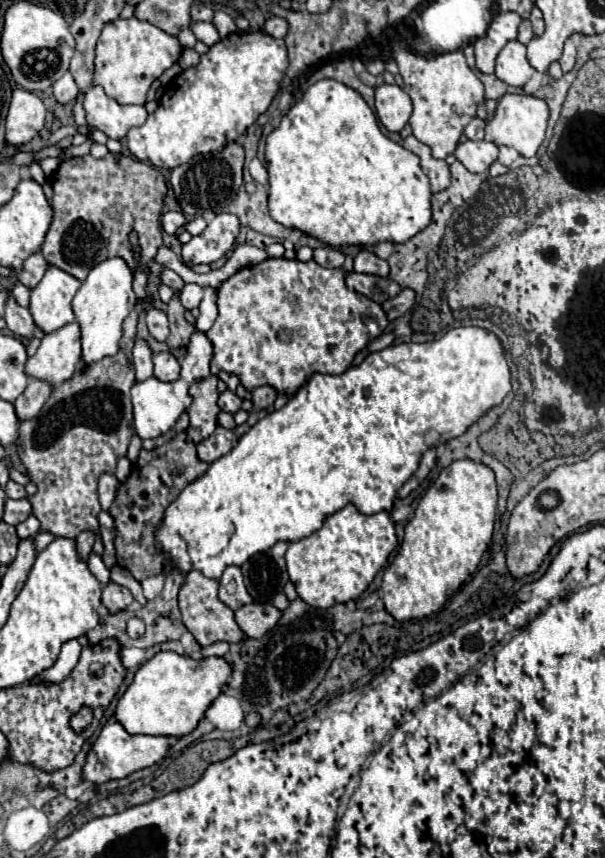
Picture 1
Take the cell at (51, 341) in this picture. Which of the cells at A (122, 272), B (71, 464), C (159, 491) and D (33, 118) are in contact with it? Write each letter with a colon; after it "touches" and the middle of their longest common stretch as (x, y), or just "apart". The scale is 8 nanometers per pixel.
A: touches (79, 342)
B: touches (68, 378)
C: apart
D: apart

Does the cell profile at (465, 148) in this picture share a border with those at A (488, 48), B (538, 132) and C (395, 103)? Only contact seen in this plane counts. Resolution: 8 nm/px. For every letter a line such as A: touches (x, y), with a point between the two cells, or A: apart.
A: apart
B: touches (490, 141)
C: apart

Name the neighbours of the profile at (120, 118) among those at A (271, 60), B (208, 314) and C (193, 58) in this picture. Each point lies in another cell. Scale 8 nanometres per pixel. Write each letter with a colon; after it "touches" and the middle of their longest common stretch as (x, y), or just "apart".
A: touches (136, 126)
B: apart
C: apart

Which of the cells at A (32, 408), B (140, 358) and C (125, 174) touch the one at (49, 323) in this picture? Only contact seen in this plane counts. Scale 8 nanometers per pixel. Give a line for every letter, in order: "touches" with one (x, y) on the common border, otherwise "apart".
A: apart
B: apart
C: touches (66, 272)

